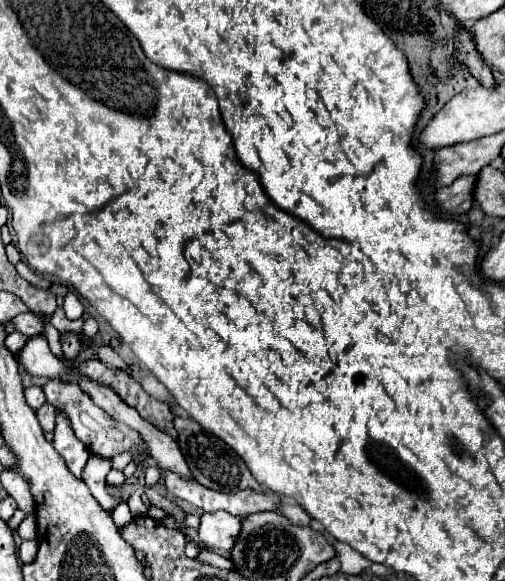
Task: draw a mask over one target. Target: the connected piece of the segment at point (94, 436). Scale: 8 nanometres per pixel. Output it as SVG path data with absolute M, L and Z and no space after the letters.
M52 379L52 381L48 381L42 389L44 389L44 395L46 395L46 401L48 401L48 403L60 407L66 415L70 415L68 421L70 421L70 425L72 425L76 437L88 447L90 453L110 459L110 457L116 457L118 453L122 453L122 451L126 451L126 449L134 449L136 445L142 443L142 439L140 439L140 435L138 435L136 431L132 431L128 425L124 425L124 423L112 419L108 413L104 413L104 409L100 409L100 407L80 389L80 385L76 385L76 383L64 383L64 381L60 381L60 379Z

